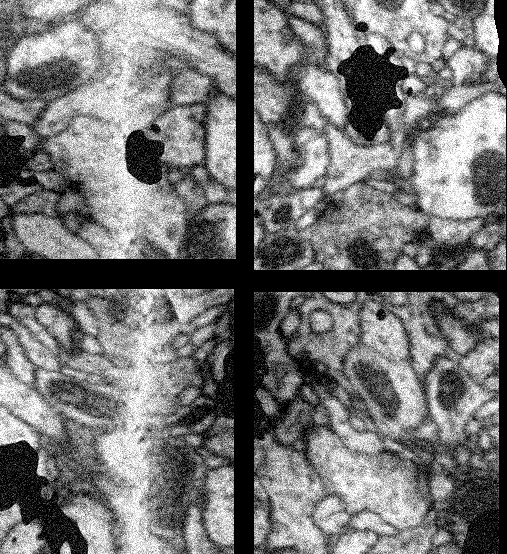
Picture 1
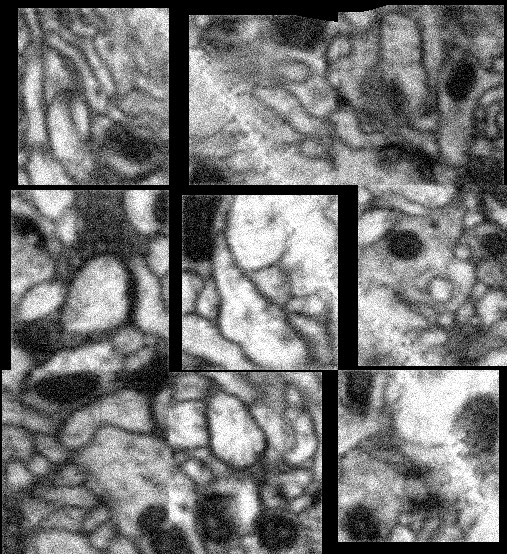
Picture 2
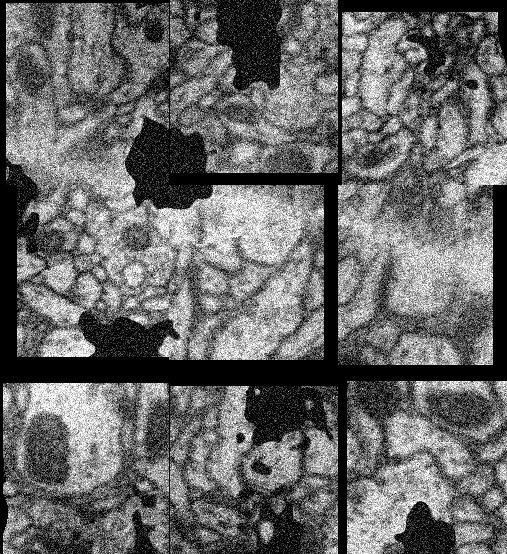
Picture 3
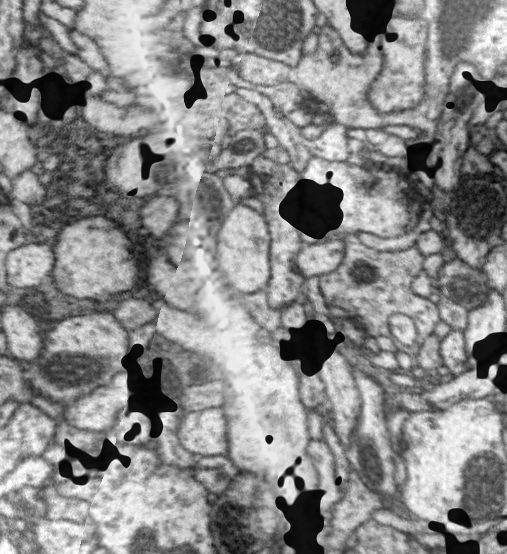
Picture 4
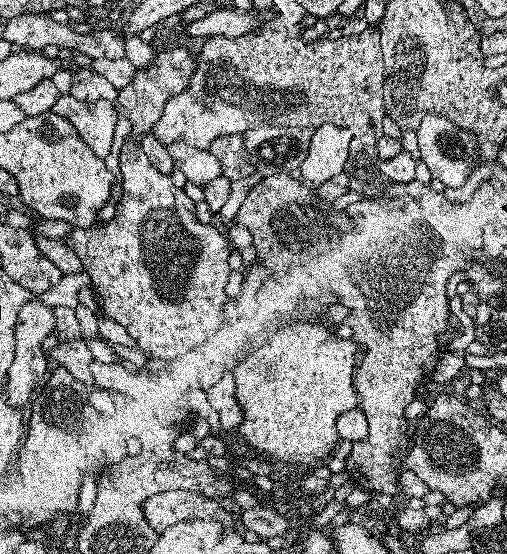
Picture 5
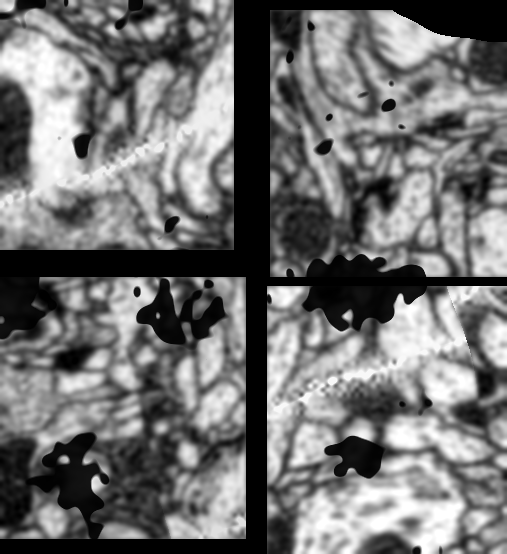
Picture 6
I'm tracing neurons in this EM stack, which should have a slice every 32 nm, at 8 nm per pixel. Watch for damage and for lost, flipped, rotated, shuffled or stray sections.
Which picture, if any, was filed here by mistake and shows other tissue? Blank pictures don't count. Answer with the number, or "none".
5

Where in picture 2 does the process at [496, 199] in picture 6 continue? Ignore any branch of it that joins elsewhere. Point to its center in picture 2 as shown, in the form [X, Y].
[241, 161]

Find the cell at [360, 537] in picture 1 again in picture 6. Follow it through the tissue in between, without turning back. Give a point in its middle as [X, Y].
[433, 268]

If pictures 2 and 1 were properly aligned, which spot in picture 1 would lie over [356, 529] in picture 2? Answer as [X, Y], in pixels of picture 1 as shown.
[357, 255]

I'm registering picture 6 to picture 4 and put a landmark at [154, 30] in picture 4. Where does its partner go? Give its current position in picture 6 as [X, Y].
[103, 326]

